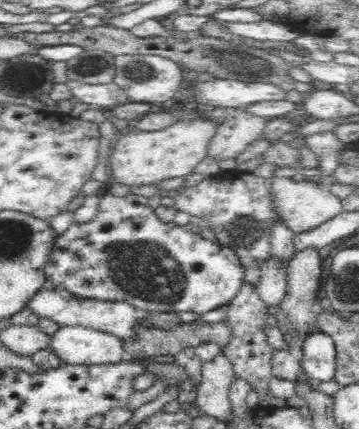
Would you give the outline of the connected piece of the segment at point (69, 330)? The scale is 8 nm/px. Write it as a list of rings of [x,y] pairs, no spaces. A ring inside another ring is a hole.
[[[60,326],[48,347],[68,365],[106,365],[126,358],[119,337],[84,326]]]

